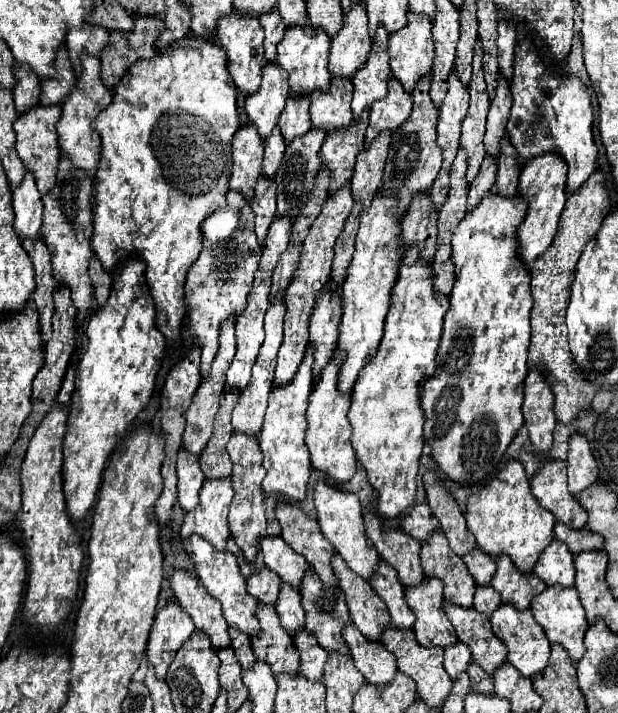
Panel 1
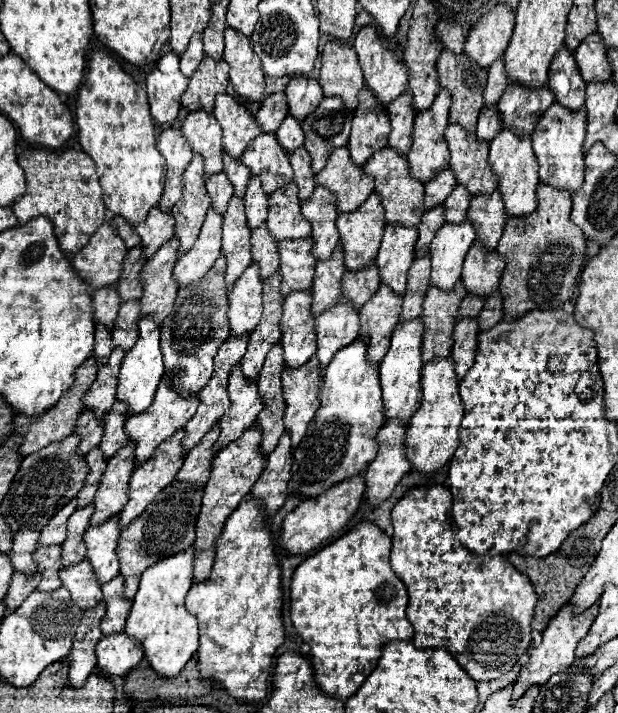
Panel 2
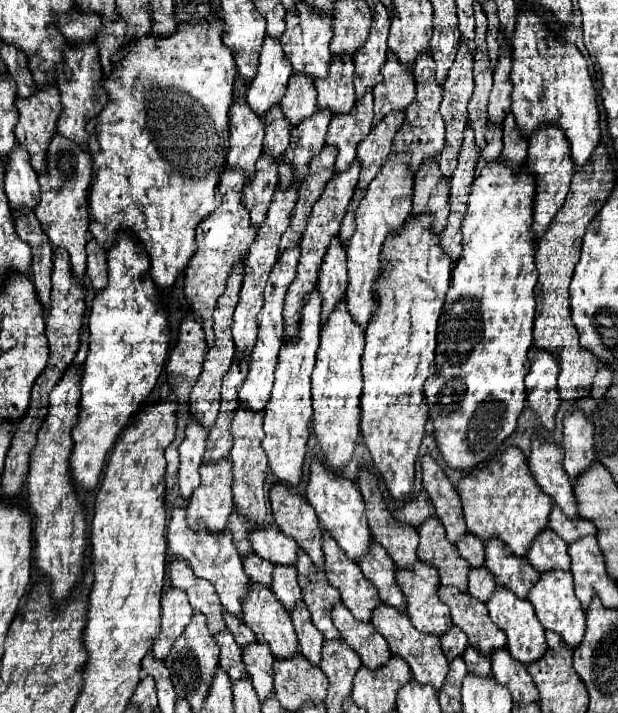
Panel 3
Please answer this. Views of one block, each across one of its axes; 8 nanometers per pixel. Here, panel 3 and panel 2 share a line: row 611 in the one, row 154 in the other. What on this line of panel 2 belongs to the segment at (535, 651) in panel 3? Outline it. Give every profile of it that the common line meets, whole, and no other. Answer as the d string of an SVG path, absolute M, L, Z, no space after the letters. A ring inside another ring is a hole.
M502 130L492 142L490 142L490 154L488 154L490 170L498 176L498 190L504 200L506 216L508 218L522 218L526 214L532 214L536 210L536 188L538 188L538 164L536 156L532 152L532 140L530 136L520 138L512 134L510 130Z

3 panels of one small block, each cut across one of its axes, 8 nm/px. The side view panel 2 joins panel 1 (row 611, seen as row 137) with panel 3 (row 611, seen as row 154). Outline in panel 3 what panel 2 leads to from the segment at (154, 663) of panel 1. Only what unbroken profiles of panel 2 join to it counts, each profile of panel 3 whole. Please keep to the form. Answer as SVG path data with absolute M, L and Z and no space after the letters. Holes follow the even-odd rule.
M178 588L164 590L164 594L162 594L162 628L152 646L154 658L160 658L160 660L166 658L174 640L188 626L192 612L194 610L192 610L184 590L178 590Z

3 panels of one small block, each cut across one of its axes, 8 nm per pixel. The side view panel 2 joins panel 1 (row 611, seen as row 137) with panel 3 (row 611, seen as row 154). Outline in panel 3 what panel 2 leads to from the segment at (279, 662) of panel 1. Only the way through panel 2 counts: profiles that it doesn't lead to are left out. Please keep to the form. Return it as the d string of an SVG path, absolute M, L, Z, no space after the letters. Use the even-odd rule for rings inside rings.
M248 584L248 596L242 600L244 622L254 630L258 642L268 642L276 658L290 658L298 652L296 630L288 610L274 598L268 586Z

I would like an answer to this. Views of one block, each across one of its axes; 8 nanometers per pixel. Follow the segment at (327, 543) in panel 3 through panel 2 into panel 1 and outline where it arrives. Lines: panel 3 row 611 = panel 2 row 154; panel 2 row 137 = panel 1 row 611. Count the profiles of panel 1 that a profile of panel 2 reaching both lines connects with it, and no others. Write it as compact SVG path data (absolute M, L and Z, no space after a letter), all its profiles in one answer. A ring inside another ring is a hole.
M338 554L332 558L332 570L346 596L350 618L356 628L366 638L380 640L382 632L390 626L390 614L384 600L372 590L370 582L354 574Z

